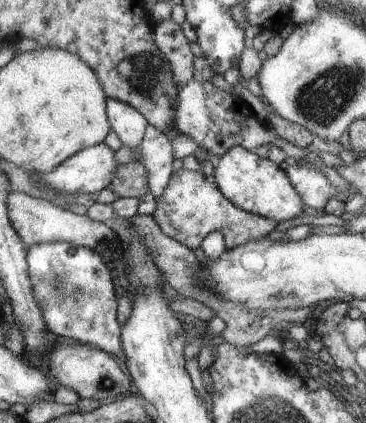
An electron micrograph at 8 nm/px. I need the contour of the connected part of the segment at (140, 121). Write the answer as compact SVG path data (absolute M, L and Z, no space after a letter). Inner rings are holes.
M113 98L106 99L106 114L111 126L123 145L138 147L149 122L132 105Z

